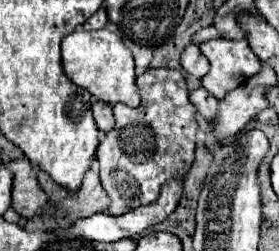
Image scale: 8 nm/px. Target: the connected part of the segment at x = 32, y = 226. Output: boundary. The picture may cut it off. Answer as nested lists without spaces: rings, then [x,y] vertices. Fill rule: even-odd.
[[[91,169],[87,171],[85,179],[83,179],[83,187],[79,189],[79,193],[71,195],[67,193],[63,187],[59,187],[55,181],[51,181],[51,177],[45,173],[45,171],[39,171],[37,173],[37,181],[39,181],[39,187],[45,191],[47,195],[47,201],[49,201],[49,215],[35,215],[27,221],[25,229],[27,231],[41,231],[41,233],[53,233],[55,229],[67,229],[67,227],[73,227],[77,219],[83,219],[83,217],[91,217],[95,213],[103,213],[109,209],[109,195],[103,191],[103,185],[99,181],[99,175]]]

